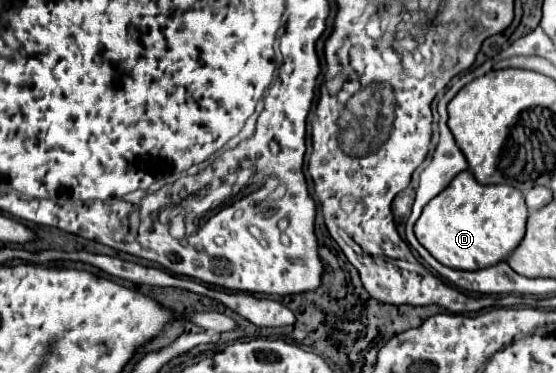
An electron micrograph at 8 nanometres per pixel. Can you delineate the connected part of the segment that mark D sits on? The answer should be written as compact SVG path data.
M471 171L459 173L423 209L415 235L423 247L451 269L477 271L505 261L525 235L527 207L523 193L511 185L481 185Z

